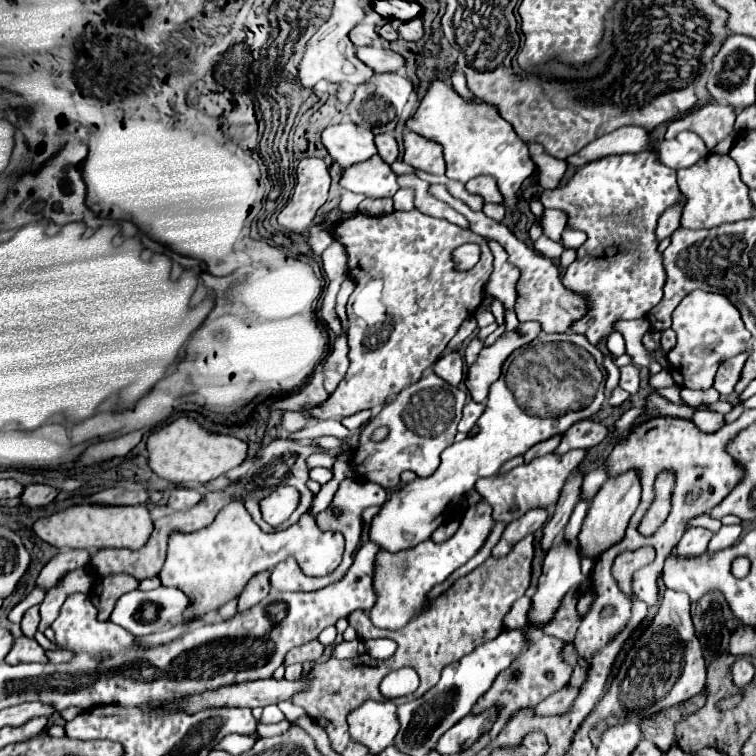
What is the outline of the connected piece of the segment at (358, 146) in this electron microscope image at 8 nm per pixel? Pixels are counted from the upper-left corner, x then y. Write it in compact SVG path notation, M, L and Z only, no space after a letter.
M353 122L329 126L321 134L325 150L341 168L369 160L377 152L373 138L371 132L357 128Z

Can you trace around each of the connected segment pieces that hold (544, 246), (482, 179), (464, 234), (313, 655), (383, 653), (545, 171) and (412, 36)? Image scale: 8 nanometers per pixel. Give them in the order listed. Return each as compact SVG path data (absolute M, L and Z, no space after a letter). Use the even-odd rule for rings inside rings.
M541 236L539 240L535 240L535 242L533 242L533 248L535 248L539 254L549 256L551 260L557 260L557 258L561 256L561 244L549 240L547 236Z
M477 176L465 184L467 192L481 196L485 202L495 202L503 204L503 196L499 194L499 188L491 176Z
M419 210L411 212L391 212L387 216L367 216L367 214L355 214L343 222L337 222L333 226L333 240L343 244L347 258L349 258L349 276L355 282L355 292L351 294L347 302L347 316L349 316L349 370L341 384L335 388L329 398L311 408L309 416L313 420L329 420L329 418L347 418L355 412L379 408L389 398L397 396L403 388L415 384L425 370L429 370L435 360L445 352L449 340L457 334L463 320L473 316L475 308L483 300L483 288L493 272L493 254L485 242L483 236L473 234L469 228L455 226L447 220L431 218L421 214ZM475 242L481 246L481 258L471 270L457 270L453 262L453 252L461 244ZM373 280L383 280L381 290L381 304L385 306L385 320L383 322L367 322L365 318L357 316L353 312L353 302L357 294L363 290L365 284Z
M311 640L311 644L303 644L299 648L293 648L285 656L285 666L295 664L295 662L317 662L319 656L323 654L323 644L319 640Z
M391 639L368 641L368 654L376 660L387 660L396 651L397 644Z
M531 144L529 148L531 148L529 154L533 154L533 160L539 166L543 188L559 188L559 184L567 172L567 164L563 160L557 160L553 156L543 154L539 144Z
M415 18L415 20L407 20L407 22L391 22L393 28L399 32L399 36L403 40L419 40L423 36L423 24L421 24L421 18Z

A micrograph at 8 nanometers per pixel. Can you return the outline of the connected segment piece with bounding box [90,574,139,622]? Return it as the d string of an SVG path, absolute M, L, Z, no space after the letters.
M115 574L115 576L97 579L90 592L90 599L98 610L98 620L107 622L119 596L133 592L137 588L139 588L139 580L127 574Z

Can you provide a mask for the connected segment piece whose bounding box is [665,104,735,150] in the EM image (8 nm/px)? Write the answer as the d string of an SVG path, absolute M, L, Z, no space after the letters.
M707 104L703 108L691 110L679 118L675 118L669 128L665 138L671 140L683 130L691 130L699 134L705 142L705 146L711 150L715 148L723 138L727 138L733 132L735 124L735 112L733 108L725 104Z

